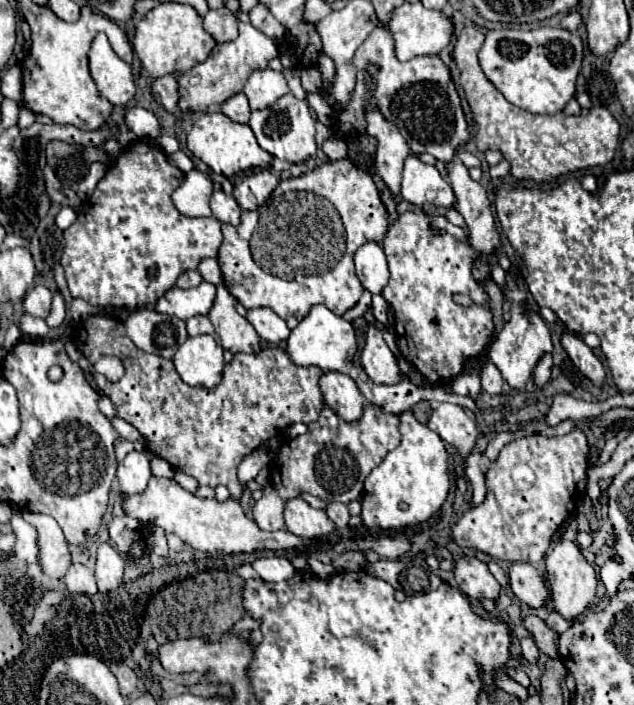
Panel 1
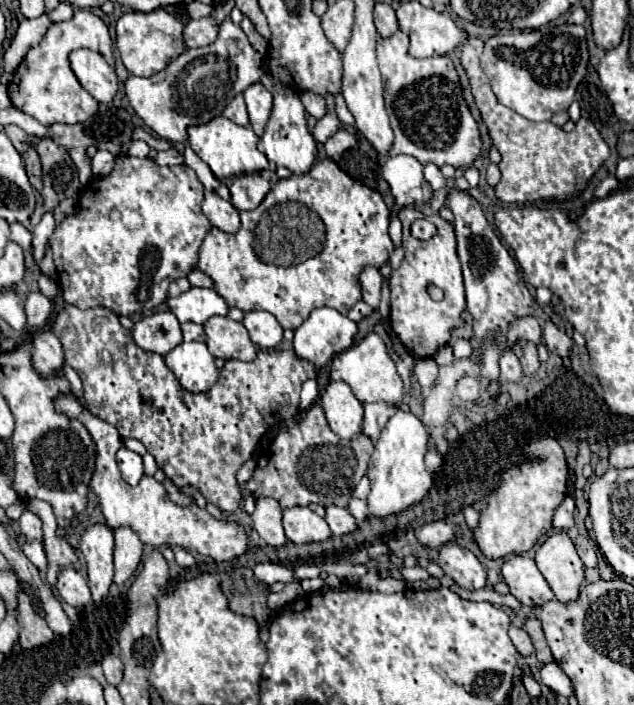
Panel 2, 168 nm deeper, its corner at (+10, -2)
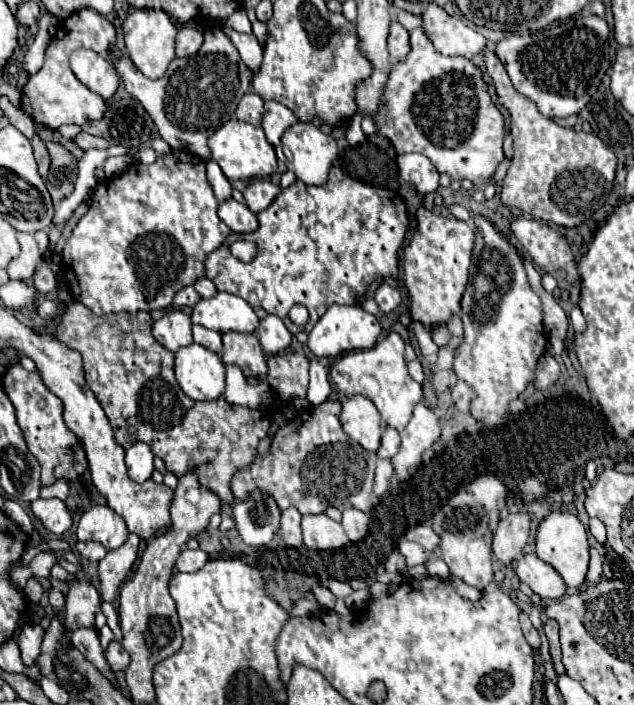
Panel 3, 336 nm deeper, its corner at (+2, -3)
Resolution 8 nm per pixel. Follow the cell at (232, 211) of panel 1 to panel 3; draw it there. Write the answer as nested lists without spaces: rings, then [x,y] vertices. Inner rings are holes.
[[[228,199],[218,209],[220,219],[234,231],[234,233],[252,233],[258,227],[256,213],[252,213],[244,203]]]

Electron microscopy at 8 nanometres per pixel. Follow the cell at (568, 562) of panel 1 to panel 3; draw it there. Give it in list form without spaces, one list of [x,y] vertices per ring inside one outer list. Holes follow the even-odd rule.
[[[564,507],[554,509],[538,525],[536,555],[540,559],[544,559],[546,563],[550,563],[562,575],[562,579],[568,587],[584,585],[586,571],[588,571],[588,549],[590,549],[590,545],[588,545],[588,537],[586,537],[586,527],[572,511],[568,511]]]

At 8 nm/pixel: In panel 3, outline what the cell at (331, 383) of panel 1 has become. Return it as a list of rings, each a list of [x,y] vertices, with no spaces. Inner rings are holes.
[[[360,395],[342,399],[340,423],[346,435],[360,443],[368,453],[376,453],[380,449],[382,419],[370,399]]]

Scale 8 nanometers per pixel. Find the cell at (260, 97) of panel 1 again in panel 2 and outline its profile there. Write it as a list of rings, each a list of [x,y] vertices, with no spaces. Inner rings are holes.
[[[254,82],[244,90],[244,100],[250,114],[250,126],[258,136],[262,136],[264,124],[272,112],[272,94],[260,82]]]

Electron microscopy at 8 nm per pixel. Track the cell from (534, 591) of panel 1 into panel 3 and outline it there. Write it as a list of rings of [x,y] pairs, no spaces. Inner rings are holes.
[[[534,553],[520,557],[516,573],[520,581],[530,585],[530,589],[542,599],[560,599],[566,595],[566,583],[560,573],[552,565],[538,559]]]

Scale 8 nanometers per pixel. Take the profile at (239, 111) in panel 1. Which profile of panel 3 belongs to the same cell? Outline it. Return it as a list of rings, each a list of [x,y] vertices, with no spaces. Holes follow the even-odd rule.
[[[246,93],[240,103],[238,103],[238,109],[236,109],[236,117],[240,121],[246,121],[246,123],[252,123],[252,125],[260,125],[262,121],[262,113],[264,113],[264,101],[260,95],[256,93]]]

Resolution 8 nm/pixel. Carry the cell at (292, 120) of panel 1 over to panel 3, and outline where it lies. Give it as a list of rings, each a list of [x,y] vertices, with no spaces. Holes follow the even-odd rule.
[[[298,121],[282,135],[282,145],[292,153],[288,169],[306,185],[324,185],[338,147],[332,135],[322,133],[312,123]]]

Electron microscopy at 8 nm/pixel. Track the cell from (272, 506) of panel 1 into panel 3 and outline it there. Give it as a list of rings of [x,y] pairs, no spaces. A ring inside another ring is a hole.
[[[288,507],[282,511],[282,521],[280,521],[280,535],[286,545],[290,547],[300,547],[302,545],[302,531],[300,531],[300,511],[296,507]]]

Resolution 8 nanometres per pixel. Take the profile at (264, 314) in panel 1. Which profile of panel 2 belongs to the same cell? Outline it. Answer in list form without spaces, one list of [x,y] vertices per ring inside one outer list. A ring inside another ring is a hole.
[[[250,310],[246,312],[242,324],[246,326],[252,342],[260,348],[274,348],[282,342],[282,326],[270,312]]]

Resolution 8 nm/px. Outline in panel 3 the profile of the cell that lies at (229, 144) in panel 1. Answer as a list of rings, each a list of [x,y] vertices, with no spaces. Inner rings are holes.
[[[230,119],[208,139],[208,147],[212,151],[212,159],[222,167],[228,179],[268,179],[276,171],[276,153],[274,147],[266,141],[262,127]]]

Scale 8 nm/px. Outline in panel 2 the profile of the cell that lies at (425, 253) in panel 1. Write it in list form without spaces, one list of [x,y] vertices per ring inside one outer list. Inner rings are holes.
[[[410,206],[402,208],[398,216],[404,230],[402,238],[404,260],[390,276],[390,326],[410,356],[432,358],[442,346],[448,344],[452,330],[464,326],[462,312],[466,308],[466,298],[464,298],[460,260],[456,256],[454,226],[442,220],[438,214],[432,214],[430,220],[436,220],[438,232],[434,238],[424,242],[410,236],[410,224],[416,218],[426,218],[426,216]],[[428,286],[442,288],[444,300],[434,302],[428,294]]]

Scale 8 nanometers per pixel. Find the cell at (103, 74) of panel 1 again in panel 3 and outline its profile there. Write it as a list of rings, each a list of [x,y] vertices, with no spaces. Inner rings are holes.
[[[78,49],[70,57],[70,69],[82,81],[90,91],[102,95],[104,99],[110,99],[120,83],[120,77],[116,75],[112,63],[90,49]]]

